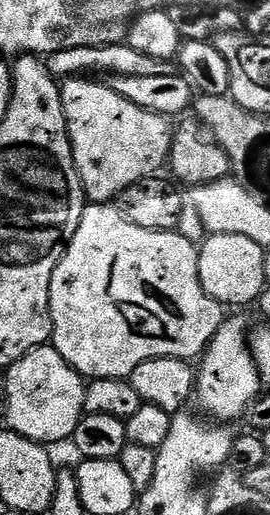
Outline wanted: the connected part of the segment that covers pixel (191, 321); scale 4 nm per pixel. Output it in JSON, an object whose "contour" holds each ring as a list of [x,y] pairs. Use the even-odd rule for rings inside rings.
{"contour":[[[91,204],[84,209],[81,224],[77,224],[77,232],[70,244],[67,245],[67,249],[63,251],[61,260],[53,272],[53,280],[49,288],[49,308],[51,309],[51,342],[55,350],[87,380],[92,378],[130,379],[133,368],[137,368],[137,364],[145,364],[145,360],[154,358],[198,359],[207,349],[219,325],[225,319],[224,307],[214,302],[205,292],[205,288],[201,288],[199,246],[185,240],[185,236],[181,236],[173,230],[157,232],[149,228],[137,228],[137,224],[129,224],[129,220],[125,220],[121,216],[121,212],[111,204]]]}

